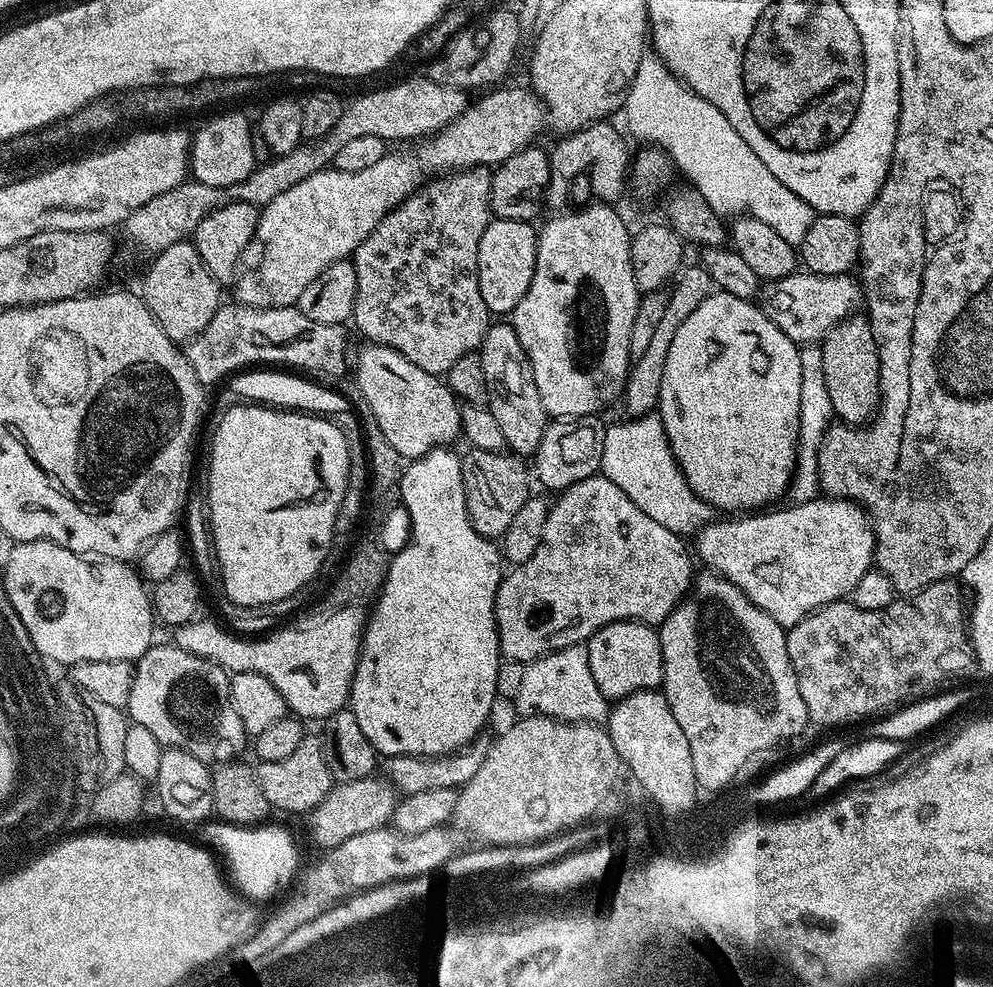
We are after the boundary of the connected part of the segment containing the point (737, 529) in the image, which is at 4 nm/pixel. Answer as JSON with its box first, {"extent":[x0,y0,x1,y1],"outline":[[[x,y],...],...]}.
{"extent":[694,498,876,630],"outline":[[[817,498],[792,507],[796,508],[777,507],[775,510],[760,510],[755,514],[740,514],[735,518],[720,518],[724,520],[716,518],[705,524],[694,536],[694,552],[699,563],[701,560],[705,569],[716,572],[738,586],[738,590],[742,590],[742,594],[746,594],[754,606],[766,610],[766,614],[770,614],[774,622],[786,630],[802,622],[802,618],[814,610],[835,600],[851,597],[862,574],[873,567],[876,554],[873,521],[855,500]]]}

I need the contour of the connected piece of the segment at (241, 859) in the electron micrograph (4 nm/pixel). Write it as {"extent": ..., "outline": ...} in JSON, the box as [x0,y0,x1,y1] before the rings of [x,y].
{"extent":[196,820,302,903],"outline":[[[208,820],[196,830],[197,841],[219,856],[227,879],[249,903],[268,901],[286,882],[291,883],[295,879],[302,866],[293,834],[286,827],[272,823],[234,825],[221,820]]]}

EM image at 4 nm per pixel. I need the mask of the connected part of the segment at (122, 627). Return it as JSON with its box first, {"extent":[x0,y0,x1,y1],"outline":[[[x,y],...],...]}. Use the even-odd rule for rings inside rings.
{"extent":[2,540,154,666],"outline":[[[35,540],[15,545],[2,574],[3,595],[8,596],[45,661],[65,666],[103,660],[135,662],[154,643],[149,589],[137,569],[127,563],[93,562],[49,540]]]}

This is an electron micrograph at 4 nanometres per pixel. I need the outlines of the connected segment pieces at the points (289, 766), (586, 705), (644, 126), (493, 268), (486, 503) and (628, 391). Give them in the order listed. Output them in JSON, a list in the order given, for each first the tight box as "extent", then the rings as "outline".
[{"extent":[255,734,334,814],"outline":[[[305,734],[301,744],[285,759],[278,762],[266,762],[255,769],[262,794],[266,794],[269,805],[280,812],[301,812],[307,814],[326,798],[332,789],[334,777],[328,765],[326,744],[319,735]]]},{"extent":[514,644,610,724],"outline":[[[575,644],[524,665],[522,690],[518,690],[514,701],[524,716],[549,716],[570,724],[605,723],[610,702],[598,690],[594,674],[590,674],[590,658],[584,644]]]},{"extent":[623,54,813,218],"outline":[[[646,54],[642,62],[638,62],[638,74],[624,99],[623,116],[628,123],[627,135],[633,141],[641,140],[641,145],[655,146],[665,152],[675,171],[679,175],[681,172],[688,179],[685,181],[696,188],[721,217],[733,214],[761,218],[813,215],[810,205],[802,202],[794,190],[786,190],[786,186],[766,170],[758,154],[742,142],[738,130],[726,122],[726,114],[680,83],[655,54]]]},{"extent":[478,220,537,314],"outline":[[[526,220],[488,221],[482,230],[482,242],[478,242],[478,286],[482,290],[482,302],[486,302],[489,313],[511,314],[518,302],[530,290],[530,282],[536,269],[537,229]]]},{"extent":[460,447,529,538],"outline":[[[469,447],[467,451],[468,453],[463,453],[460,465],[468,493],[468,516],[472,519],[472,525],[478,530],[478,534],[489,538],[503,537],[506,526],[510,526],[514,514],[522,510],[529,498],[529,469],[528,472],[524,469],[525,461],[521,457],[507,450],[491,452]]]},{"extent":[622,266,717,417],"outline":[[[701,266],[695,268],[685,267],[683,271],[675,277],[674,283],[668,292],[668,301],[666,302],[666,314],[662,314],[662,322],[658,322],[658,326],[654,329],[654,335],[648,345],[648,349],[641,356],[635,357],[634,363],[628,370],[628,381],[624,384],[622,393],[622,404],[624,400],[624,408],[629,417],[650,416],[657,411],[660,402],[660,391],[662,390],[662,370],[666,366],[666,354],[670,350],[670,342],[674,342],[674,334],[678,334],[678,326],[682,326],[682,322],[686,322],[686,318],[690,314],[694,314],[694,310],[698,310],[698,306],[702,306],[702,302],[706,302],[706,298],[710,298],[712,293],[717,291],[717,286],[710,278],[710,274]]]}]

